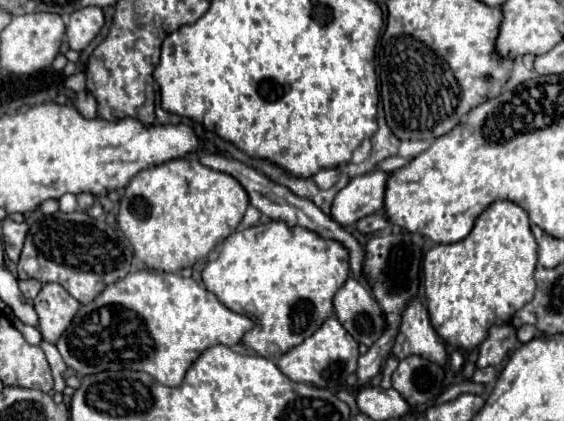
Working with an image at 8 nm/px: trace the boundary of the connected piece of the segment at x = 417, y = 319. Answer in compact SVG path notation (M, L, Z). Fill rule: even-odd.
M411 300L411 304L405 308L403 322L391 352L399 360L403 356L417 354L417 356L431 356L431 360L439 360L439 364L445 364L447 352L429 322L425 306L419 300Z

